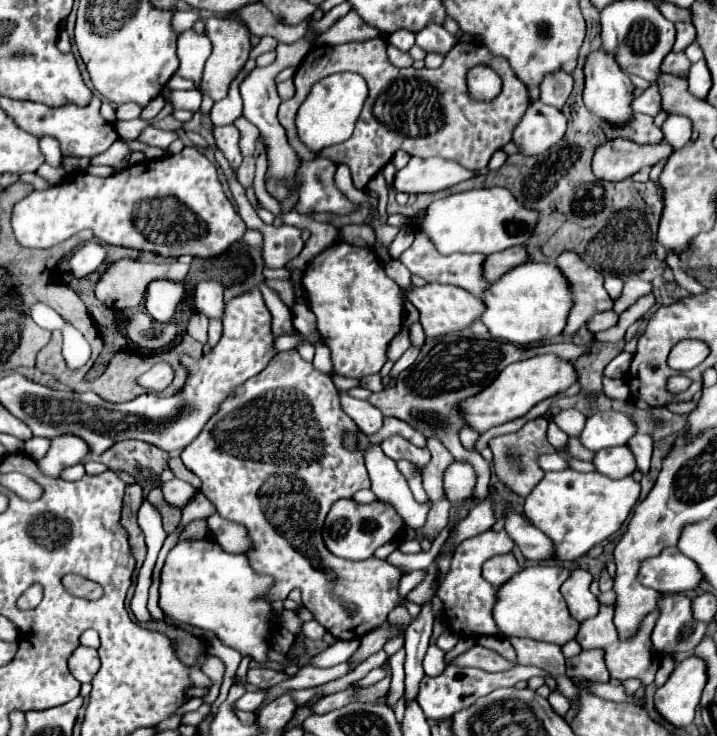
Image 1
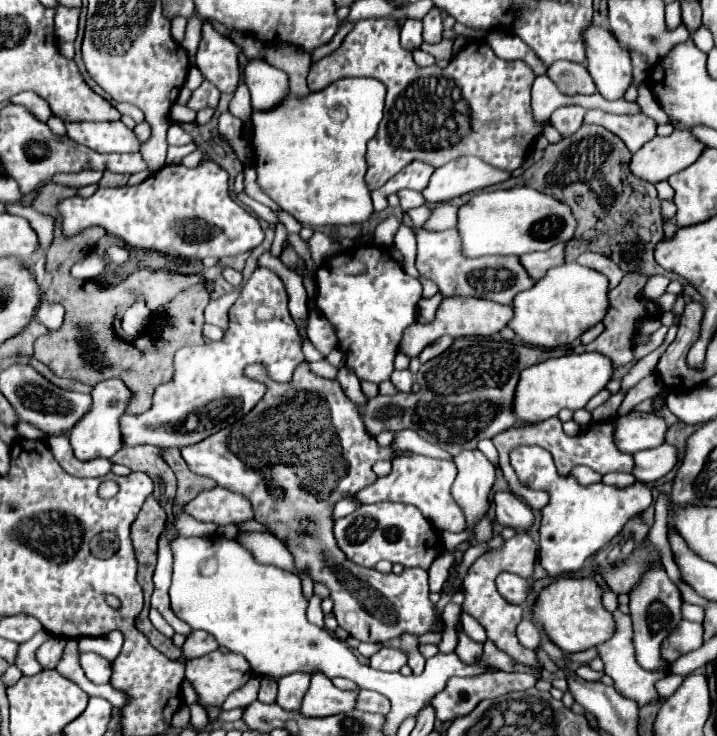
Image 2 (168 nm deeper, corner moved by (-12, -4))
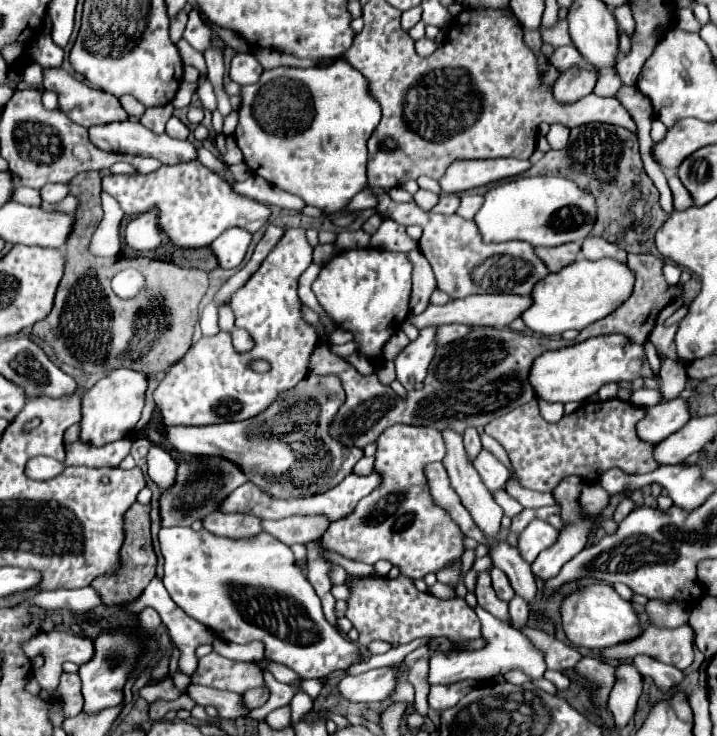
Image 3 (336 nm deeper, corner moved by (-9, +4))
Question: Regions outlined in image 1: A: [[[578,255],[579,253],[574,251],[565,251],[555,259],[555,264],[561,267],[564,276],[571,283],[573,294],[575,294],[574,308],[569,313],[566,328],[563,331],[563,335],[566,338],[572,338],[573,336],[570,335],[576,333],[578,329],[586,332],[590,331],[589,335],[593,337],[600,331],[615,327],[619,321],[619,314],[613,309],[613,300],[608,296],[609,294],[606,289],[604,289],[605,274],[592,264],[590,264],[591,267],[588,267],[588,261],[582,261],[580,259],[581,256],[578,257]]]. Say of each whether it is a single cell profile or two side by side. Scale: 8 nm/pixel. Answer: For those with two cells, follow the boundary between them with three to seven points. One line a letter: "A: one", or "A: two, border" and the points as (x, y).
A: two, border (612, 308), (595, 313), (585, 323), (584, 329)

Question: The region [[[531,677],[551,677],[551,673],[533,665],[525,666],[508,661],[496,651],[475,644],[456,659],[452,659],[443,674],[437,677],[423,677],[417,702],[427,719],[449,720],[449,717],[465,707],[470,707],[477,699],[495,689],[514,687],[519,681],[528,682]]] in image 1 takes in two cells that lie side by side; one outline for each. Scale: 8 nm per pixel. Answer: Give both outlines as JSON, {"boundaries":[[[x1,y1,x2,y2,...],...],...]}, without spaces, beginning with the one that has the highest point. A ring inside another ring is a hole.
{"boundaries":[[[475,644,456,659,452,659,451,664,457,667,478,668,487,672,500,672,511,668,514,662,508,661,496,651]],[[514,663,508,670,500,672,487,672,478,668,457,667,449,664,443,674,437,675,437,677,423,677,420,682,417,702,427,719,449,720,449,717,465,707,470,707,477,699,492,693,495,689,514,687,519,681,528,682,531,677,551,677,551,673,540,669,540,667,517,663]]]}

